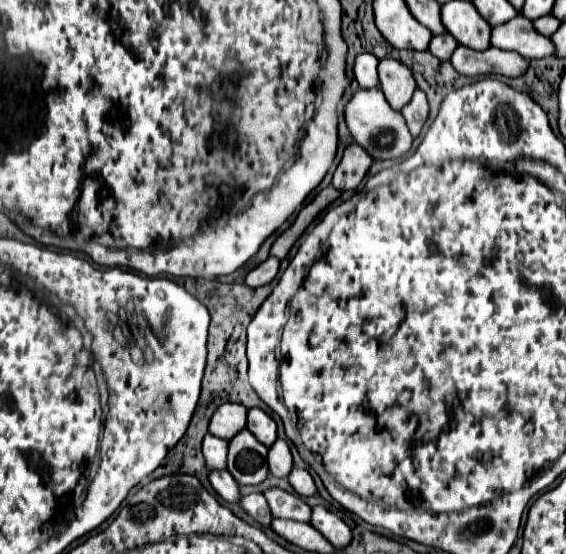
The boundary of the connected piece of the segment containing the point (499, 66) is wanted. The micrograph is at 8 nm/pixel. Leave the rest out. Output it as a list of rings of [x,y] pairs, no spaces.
[[[459,46],[451,56],[453,68],[463,76],[483,76],[483,74],[501,74],[507,78],[523,76],[529,68],[529,60],[517,52],[507,52],[499,48],[487,48],[483,52]]]

